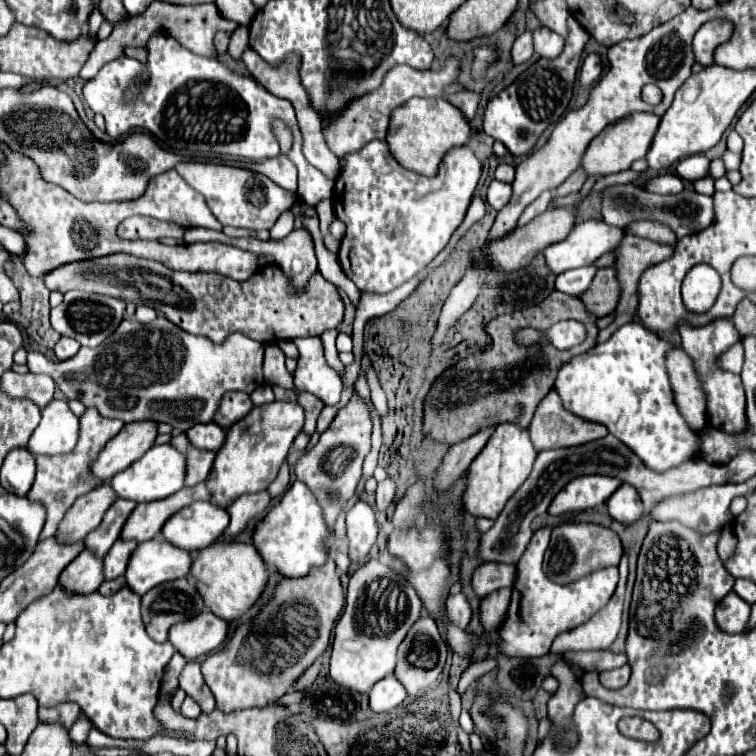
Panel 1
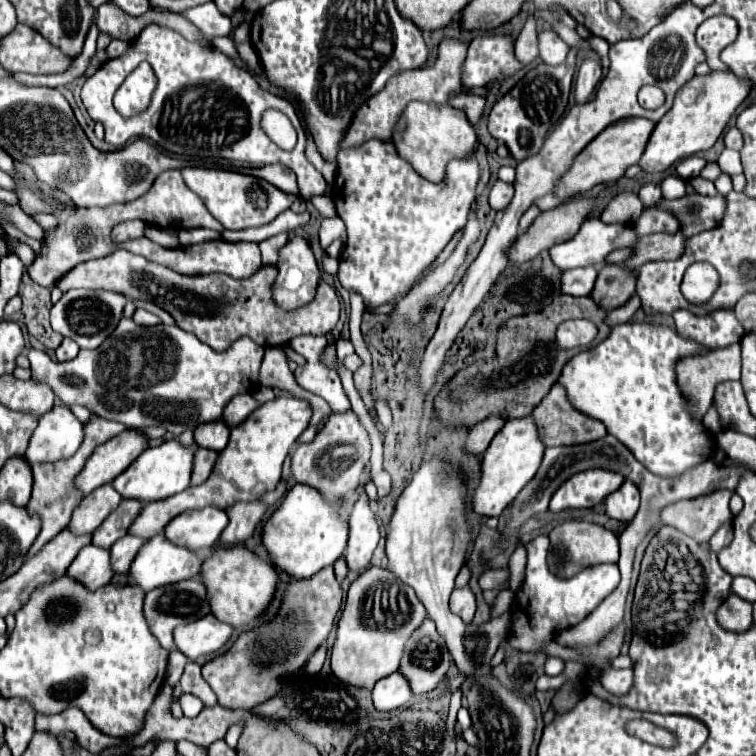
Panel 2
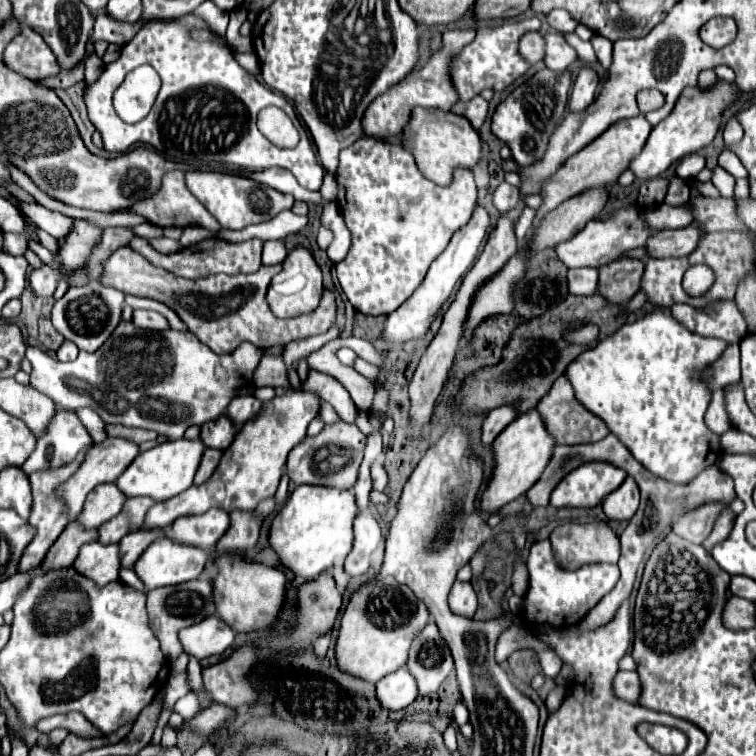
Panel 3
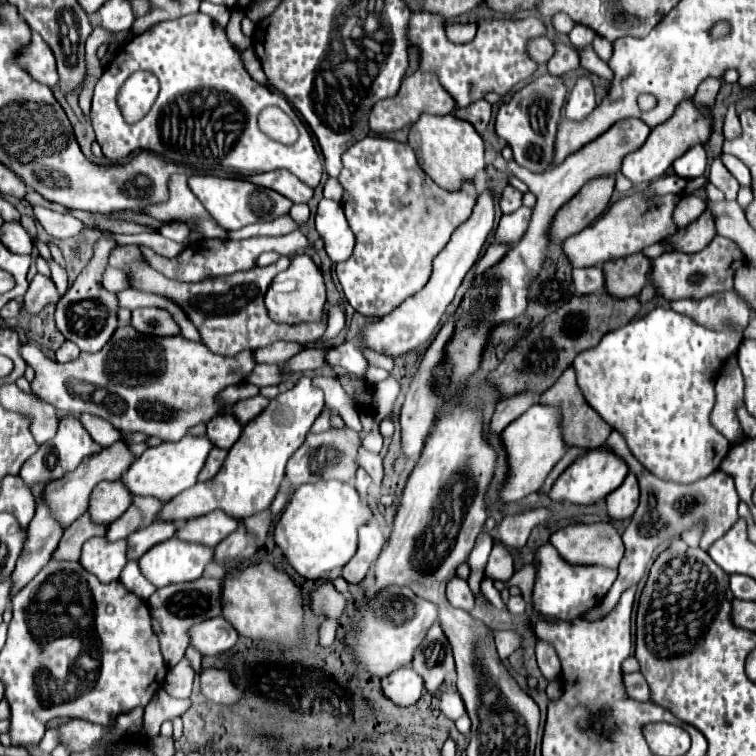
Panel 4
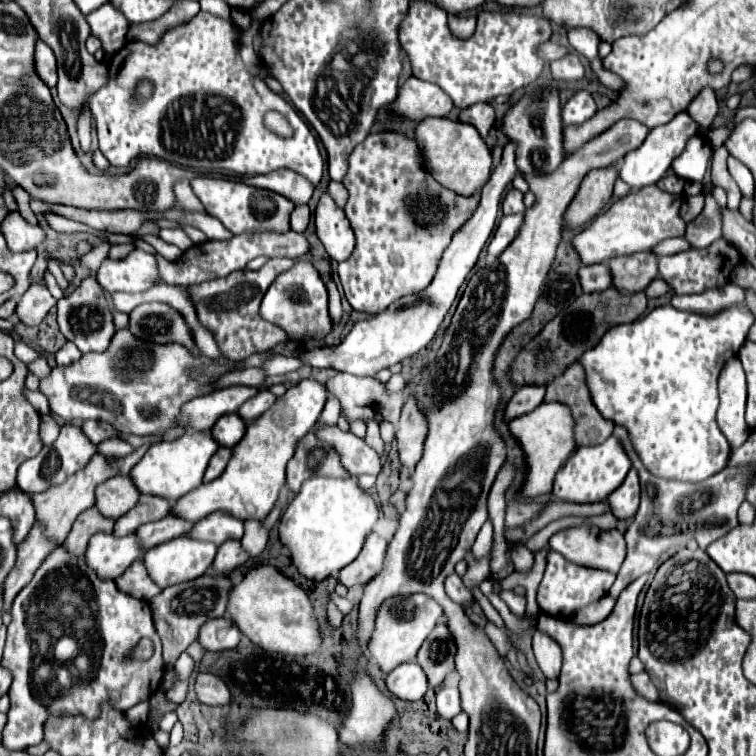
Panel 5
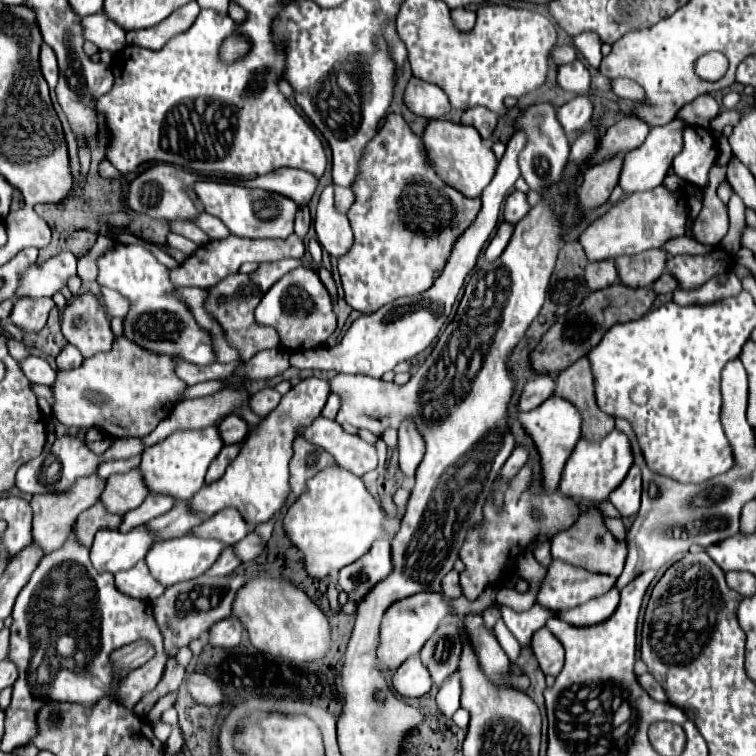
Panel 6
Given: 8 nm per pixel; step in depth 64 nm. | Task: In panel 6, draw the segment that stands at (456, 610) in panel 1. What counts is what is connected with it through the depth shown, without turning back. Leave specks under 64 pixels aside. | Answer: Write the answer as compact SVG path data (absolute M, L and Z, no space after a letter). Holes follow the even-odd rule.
M456 570L446 574L446 578L442 580L442 592L446 598L460 598L462 596L462 588L458 584L458 572Z

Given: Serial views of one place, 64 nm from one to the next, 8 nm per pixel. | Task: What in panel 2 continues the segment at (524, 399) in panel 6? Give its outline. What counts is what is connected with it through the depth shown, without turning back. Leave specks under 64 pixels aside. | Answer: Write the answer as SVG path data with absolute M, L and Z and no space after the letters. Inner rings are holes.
M490 416L484 422L476 424L468 434L464 450L474 456L482 454L486 450L486 446L492 442L492 438L496 436L496 432L502 428L502 424L504 424L504 418L500 418L500 416Z

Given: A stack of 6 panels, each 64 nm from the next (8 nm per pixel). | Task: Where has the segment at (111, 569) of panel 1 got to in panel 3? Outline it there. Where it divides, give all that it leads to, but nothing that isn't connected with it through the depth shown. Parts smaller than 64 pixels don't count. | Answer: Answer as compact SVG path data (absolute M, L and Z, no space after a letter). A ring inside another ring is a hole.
M136 530L126 534L126 538L122 538L118 542L118 550L120 550L120 568L132 568L134 562L140 558L140 554L160 536L160 530Z

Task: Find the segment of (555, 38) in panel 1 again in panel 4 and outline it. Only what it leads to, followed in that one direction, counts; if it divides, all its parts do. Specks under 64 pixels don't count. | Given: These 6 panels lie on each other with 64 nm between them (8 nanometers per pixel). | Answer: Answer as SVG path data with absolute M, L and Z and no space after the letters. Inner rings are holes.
M554 40L554 54L548 60L548 72L554 76L564 76L566 72L580 66L578 52L570 44L564 44L560 40Z

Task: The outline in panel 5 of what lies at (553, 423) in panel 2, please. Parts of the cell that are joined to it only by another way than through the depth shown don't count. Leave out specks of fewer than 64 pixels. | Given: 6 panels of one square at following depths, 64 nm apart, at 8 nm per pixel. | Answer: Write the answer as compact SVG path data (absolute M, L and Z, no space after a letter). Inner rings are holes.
M578 362L564 370L564 374L556 378L550 386L546 386L544 402L560 402L570 408L574 416L576 446L602 444L612 434L614 424L610 420L604 420L592 404L584 384L584 370Z

